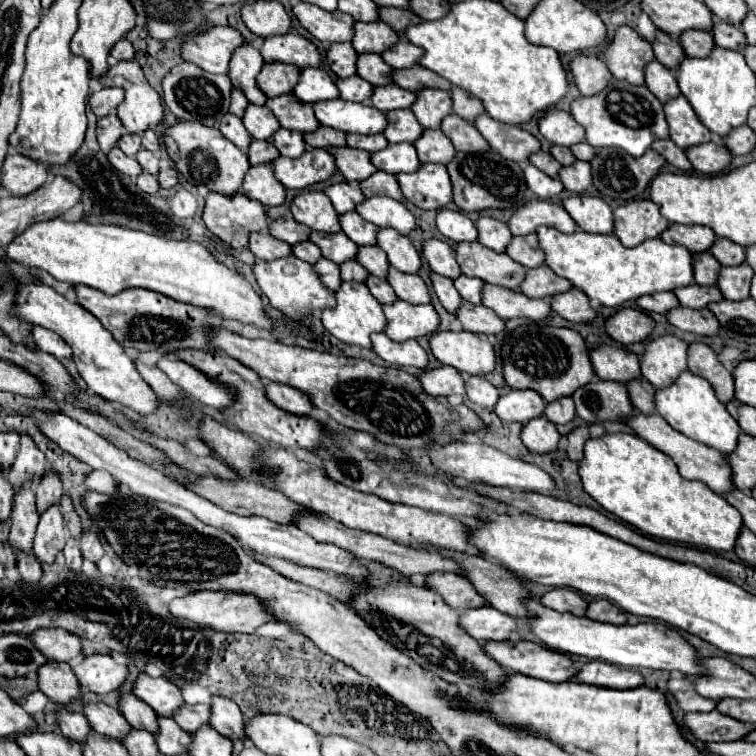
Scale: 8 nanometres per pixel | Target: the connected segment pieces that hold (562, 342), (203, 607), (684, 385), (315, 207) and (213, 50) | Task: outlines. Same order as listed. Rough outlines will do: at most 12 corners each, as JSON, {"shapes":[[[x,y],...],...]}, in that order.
{"shapes":[[[522,324],[504,336],[502,376],[546,402],[594,378],[570,328]],[[202,590],[170,612],[220,632],[276,620],[254,594]],[[684,370],[656,412],[728,454],[742,432],[704,378]],[[322,192],[290,202],[296,222],[320,232],[340,232],[338,214]],[[214,26],[182,44],[184,62],[228,74],[238,30]]]}

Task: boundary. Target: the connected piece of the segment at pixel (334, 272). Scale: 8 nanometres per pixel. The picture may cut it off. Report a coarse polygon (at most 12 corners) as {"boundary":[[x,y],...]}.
{"boundary":[[320,258],[314,266],[328,290],[338,290],[340,270],[334,262]]}

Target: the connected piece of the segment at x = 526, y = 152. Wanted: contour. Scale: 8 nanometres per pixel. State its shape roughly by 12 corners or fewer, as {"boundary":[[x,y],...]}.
{"boundary":[[480,114],[472,124],[502,158],[528,162],[538,138]]}

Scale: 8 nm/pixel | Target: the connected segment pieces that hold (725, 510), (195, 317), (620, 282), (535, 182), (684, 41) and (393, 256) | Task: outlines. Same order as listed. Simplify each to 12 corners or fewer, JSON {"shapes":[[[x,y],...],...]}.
{"shapes":[[[634,434],[586,440],[578,474],[648,536],[734,550],[740,514]],[[74,286],[126,350],[208,346],[208,310],[146,288]],[[536,228],[546,266],[602,306],[694,282],[684,246]],[[524,166],[524,180],[538,198],[552,198],[562,192],[556,178],[542,170]],[[686,30],[680,46],[688,56],[710,54],[714,42],[706,30]],[[378,228],[376,244],[400,272],[418,272],[420,254],[392,228]]]}

